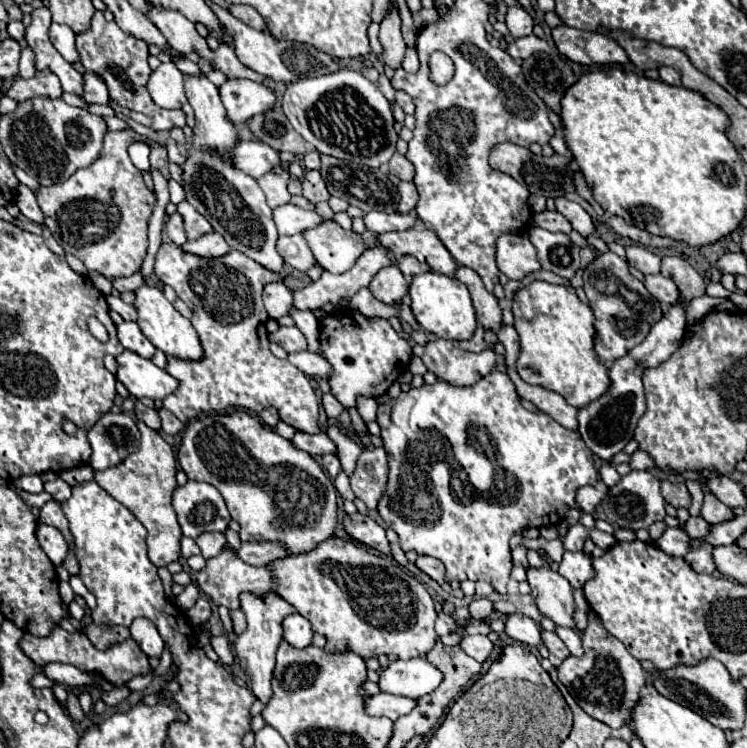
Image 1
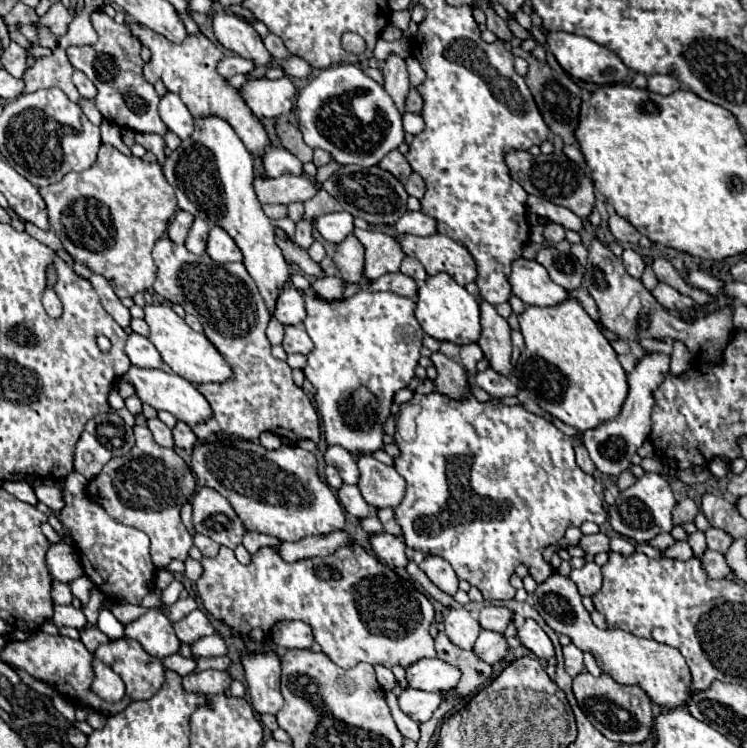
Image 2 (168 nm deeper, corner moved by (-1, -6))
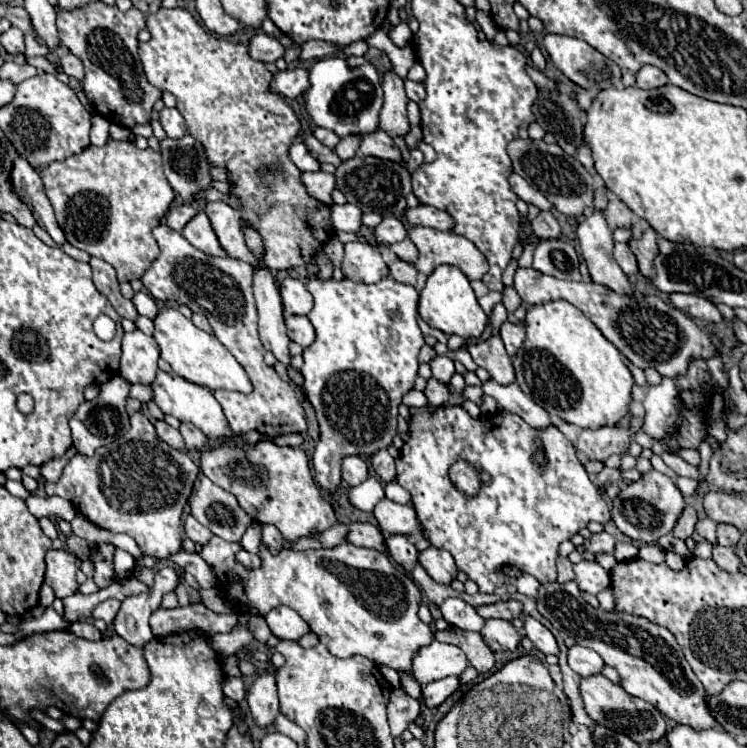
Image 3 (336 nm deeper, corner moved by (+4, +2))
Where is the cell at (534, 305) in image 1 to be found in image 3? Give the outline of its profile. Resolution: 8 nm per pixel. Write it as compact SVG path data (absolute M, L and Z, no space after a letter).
M551 301L545 305L531 307L527 311L527 339L513 359L517 373L517 385L529 395L537 405L541 405L549 415L557 415L567 423L573 423L581 429L599 429L603 425L621 425L631 417L631 389L635 385L629 367L623 363L623 355L611 345L603 333L571 303Z

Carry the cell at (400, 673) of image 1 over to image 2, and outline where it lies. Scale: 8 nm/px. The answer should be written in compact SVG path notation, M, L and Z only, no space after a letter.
M420 659L406 669L408 687L422 691L448 691L458 679L460 671L440 659Z

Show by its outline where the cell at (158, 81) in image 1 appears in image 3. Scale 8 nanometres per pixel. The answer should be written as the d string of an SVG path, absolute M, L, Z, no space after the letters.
M165 107L159 113L159 123L165 129L165 133L167 133L169 139L181 139L187 133L185 121L183 121L183 117L181 117L181 113L177 109L167 109Z

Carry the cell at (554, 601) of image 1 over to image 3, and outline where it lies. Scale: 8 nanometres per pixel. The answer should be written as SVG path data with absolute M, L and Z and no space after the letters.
M575 581L563 585L541 585L537 593L537 609L555 629L569 633L575 637L577 645L597 651L609 667L615 667L621 673L623 689L629 695L651 703L679 725L689 725L693 729L717 727L717 721L713 721L707 707L707 693L685 661L685 655L669 629L653 625L649 619L631 613L607 613L603 609L593 609L579 595Z

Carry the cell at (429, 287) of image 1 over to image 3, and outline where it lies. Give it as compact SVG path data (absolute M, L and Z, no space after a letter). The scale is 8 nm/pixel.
M441 265L429 275L427 285L419 297L419 315L431 327L435 327L447 335L459 335L463 339L469 339L469 337L479 339L489 323L489 317L477 303L477 297L469 285L469 279L465 277L465 273L461 269L457 269L453 265Z

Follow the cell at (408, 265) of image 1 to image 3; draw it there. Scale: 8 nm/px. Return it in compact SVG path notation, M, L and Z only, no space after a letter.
M409 237L403 239L403 241L399 241L399 243L393 243L389 249L391 249L399 259L403 259L403 261L407 261L407 263L417 263L419 251L417 251L417 247L413 245L413 241L411 241Z

